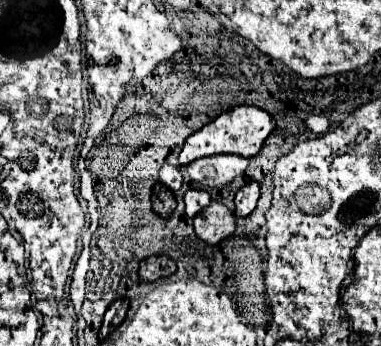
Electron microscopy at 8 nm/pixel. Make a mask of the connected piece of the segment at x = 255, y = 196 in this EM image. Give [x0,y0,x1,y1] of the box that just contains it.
[235,182,259,218]

